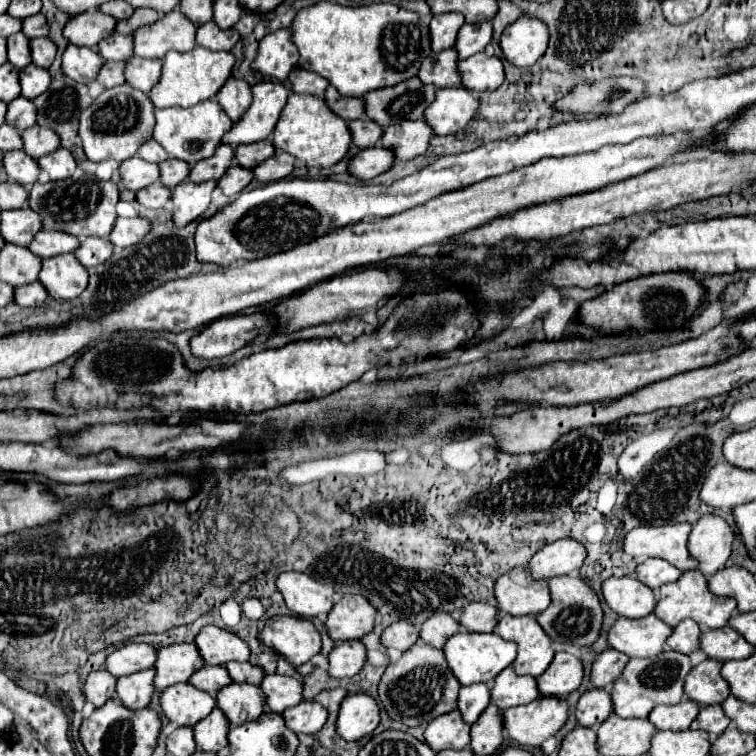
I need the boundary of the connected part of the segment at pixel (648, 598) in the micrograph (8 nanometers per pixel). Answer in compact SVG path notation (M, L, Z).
M634 577L606 579L602 583L602 597L614 613L628 619L640 619L652 613L652 607L656 605L654 591L650 587L644 587Z

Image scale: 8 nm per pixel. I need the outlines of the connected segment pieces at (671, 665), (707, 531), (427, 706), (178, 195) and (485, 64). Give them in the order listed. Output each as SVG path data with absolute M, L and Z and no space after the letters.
M664 649L650 659L630 659L612 685L612 709L618 717L646 717L656 705L676 705L684 697L684 679L692 669L688 655Z
M704 515L688 535L690 557L698 561L702 575L714 575L730 557L734 531L718 515Z
M420 641L412 645L398 661L390 663L378 683L378 695L388 717L408 727L426 725L438 715L454 711L458 689L460 683L456 683L456 677L448 671L444 653Z
M208 181L208 183L180 183L174 187L172 191L172 203L174 203L174 211L172 211L172 221L176 227L184 227L190 221L196 221L198 217L202 217L202 213L208 209L210 205L210 193L216 187L216 181Z
M484 53L460 61L456 71L460 75L462 87L474 93L494 91L504 81L502 61L498 57L488 57Z

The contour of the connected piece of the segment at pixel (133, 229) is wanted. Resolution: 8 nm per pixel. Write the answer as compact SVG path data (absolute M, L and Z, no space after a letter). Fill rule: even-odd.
M136 217L136 219L118 219L114 223L114 229L110 233L110 243L116 249L124 249L130 247L134 243L138 243L146 233L148 233L150 221L144 217Z

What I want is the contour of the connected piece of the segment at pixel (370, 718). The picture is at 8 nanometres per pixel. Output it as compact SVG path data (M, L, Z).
M356 693L340 703L336 731L344 741L358 741L370 735L380 723L380 711L372 697Z

